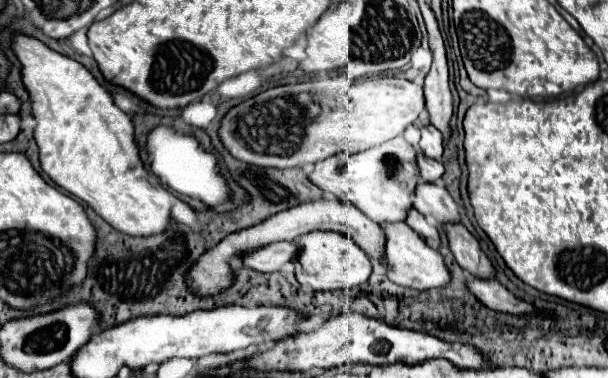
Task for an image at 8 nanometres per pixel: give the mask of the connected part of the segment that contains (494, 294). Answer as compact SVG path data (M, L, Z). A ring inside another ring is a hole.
M466 278L466 286L468 290L472 290L472 294L476 294L476 298L480 298L480 302L492 310L498 312L508 312L508 314L524 314L524 312L532 312L534 306L518 300L514 294L510 294L500 282L496 280L484 280L484 278Z

